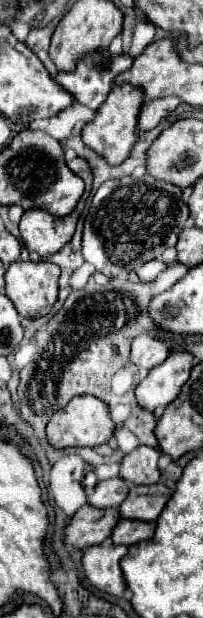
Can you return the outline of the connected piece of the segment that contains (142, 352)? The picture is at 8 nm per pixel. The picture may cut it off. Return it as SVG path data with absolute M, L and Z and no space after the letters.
M142 334L132 342L132 356L130 362L138 368L152 370L154 366L162 364L168 358L168 346L158 340L154 334Z

